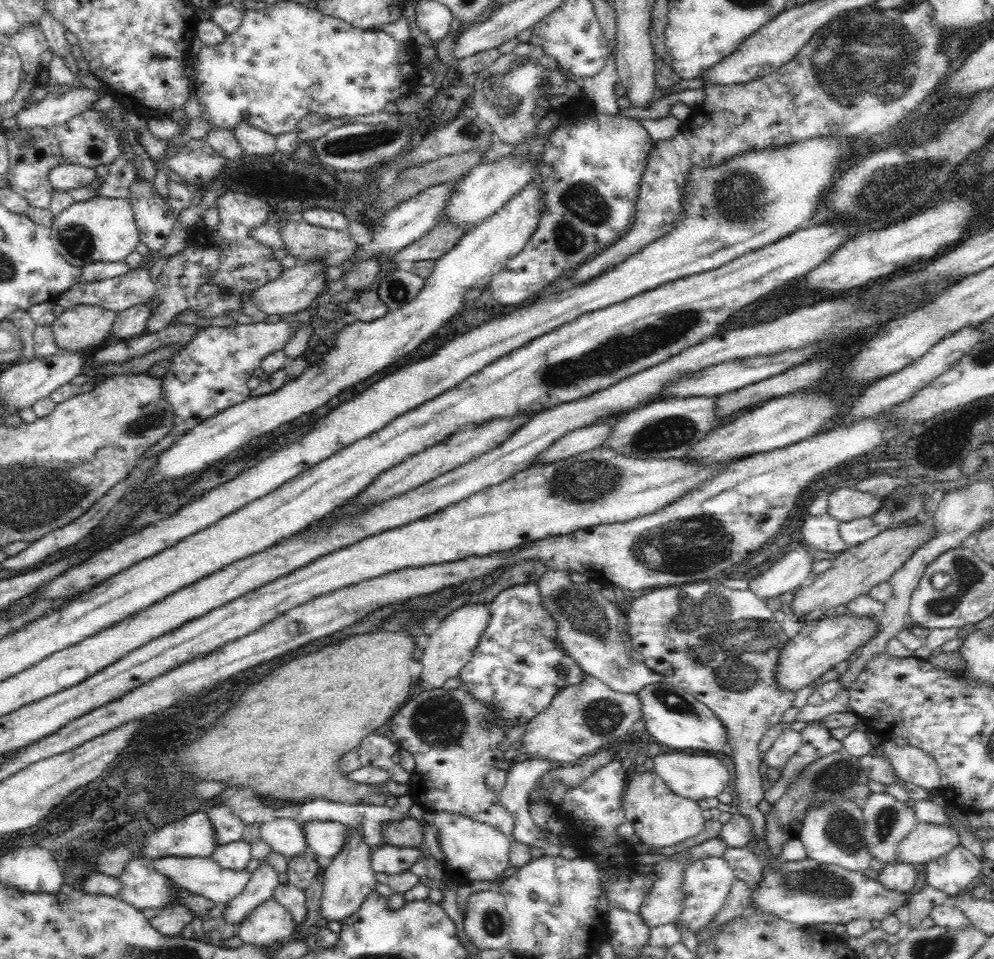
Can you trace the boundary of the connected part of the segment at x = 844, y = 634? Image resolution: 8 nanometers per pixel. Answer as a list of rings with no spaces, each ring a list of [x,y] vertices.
[[[850,612],[843,616],[830,615],[817,620],[804,620],[802,630],[788,638],[786,644],[780,648],[774,670],[776,687],[780,687],[782,691],[797,691],[810,686],[838,662],[847,659],[854,650],[862,647],[864,642],[868,642],[876,630],[878,630],[876,618],[858,617]]]

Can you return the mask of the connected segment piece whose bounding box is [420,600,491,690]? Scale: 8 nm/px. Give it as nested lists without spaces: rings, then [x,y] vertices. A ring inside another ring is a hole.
[[[466,602],[463,606],[453,610],[439,622],[431,631],[428,644],[422,656],[422,673],[420,680],[428,682],[428,688],[442,688],[448,678],[454,678],[465,664],[472,658],[477,644],[483,637],[484,629],[491,619],[491,609],[488,602]]]

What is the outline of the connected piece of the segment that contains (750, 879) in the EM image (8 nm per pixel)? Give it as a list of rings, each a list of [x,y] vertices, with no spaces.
[[[728,847],[723,857],[735,873],[736,880],[744,882],[750,889],[757,888],[766,866],[754,852],[746,847]]]

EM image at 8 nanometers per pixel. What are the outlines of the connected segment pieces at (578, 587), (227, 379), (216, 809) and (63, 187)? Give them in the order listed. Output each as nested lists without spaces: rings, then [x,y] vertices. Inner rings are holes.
[[[546,570],[535,584],[540,591],[540,605],[556,621],[556,639],[560,647],[585,674],[601,680],[612,690],[635,695],[640,688],[664,679],[643,662],[632,659],[631,645],[622,641],[623,635],[618,629],[618,603],[612,604],[600,593],[603,583],[588,579],[576,584],[565,570]]]
[[[281,317],[278,322],[268,320],[249,324],[238,323],[235,326],[209,325],[199,328],[199,332],[188,344],[170,358],[171,365],[168,369],[168,375],[160,377],[160,391],[169,403],[169,408],[173,411],[174,416],[174,424],[172,424],[168,434],[172,432],[182,434],[188,429],[201,424],[202,421],[250,398],[251,390],[248,388],[247,382],[253,371],[261,366],[262,359],[271,355],[272,352],[283,350],[286,344],[292,340],[292,336],[300,330],[300,327],[306,324],[309,323],[298,317]]]
[[[228,804],[216,805],[207,809],[210,821],[214,823],[216,829],[217,846],[242,840],[242,834],[246,823],[232,813],[232,807]]]
[[[78,164],[54,166],[48,170],[48,182],[54,191],[64,192],[75,188],[82,188],[91,183],[96,183],[99,177],[94,167],[83,167]]]

